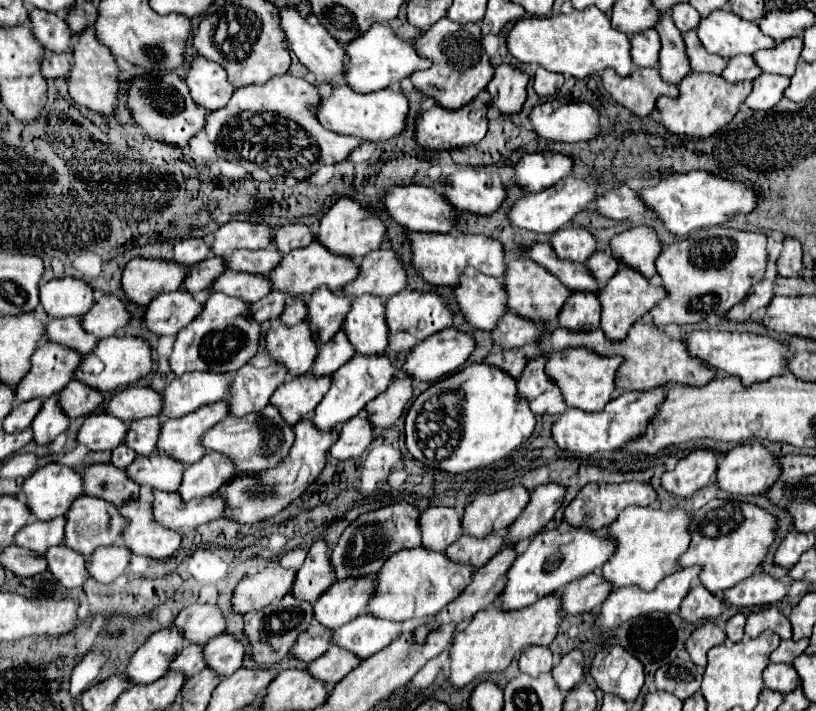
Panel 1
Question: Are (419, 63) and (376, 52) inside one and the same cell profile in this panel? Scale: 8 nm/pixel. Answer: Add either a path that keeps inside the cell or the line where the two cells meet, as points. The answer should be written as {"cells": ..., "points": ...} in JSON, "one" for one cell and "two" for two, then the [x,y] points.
{"cells":"one","points":[[395,60]]}

